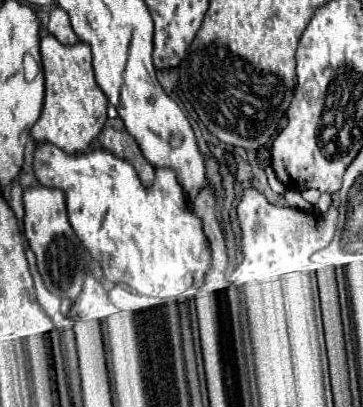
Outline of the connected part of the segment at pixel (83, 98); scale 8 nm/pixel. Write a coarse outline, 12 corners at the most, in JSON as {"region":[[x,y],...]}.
{"region":[[41,38],[45,100],[31,128],[67,154],[105,126],[91,48]]}

